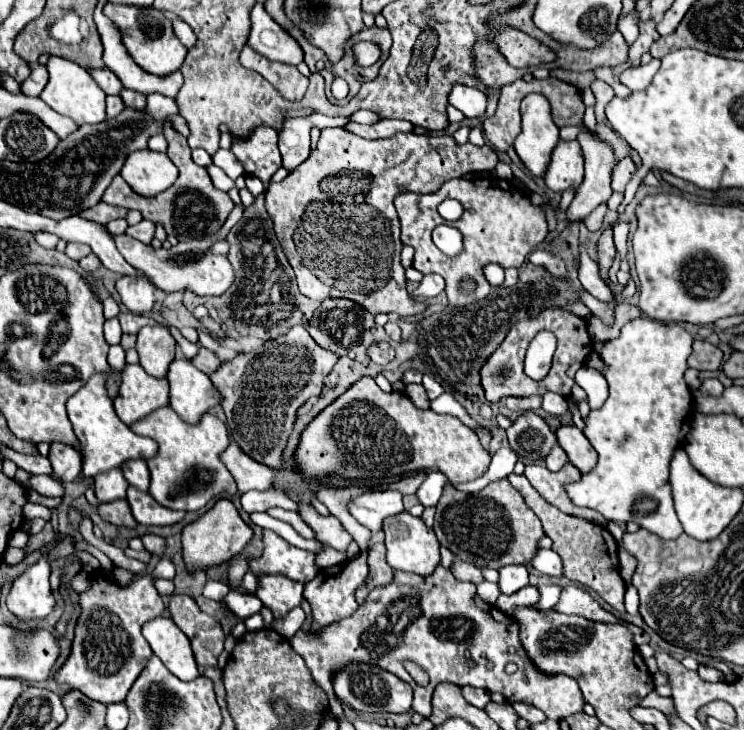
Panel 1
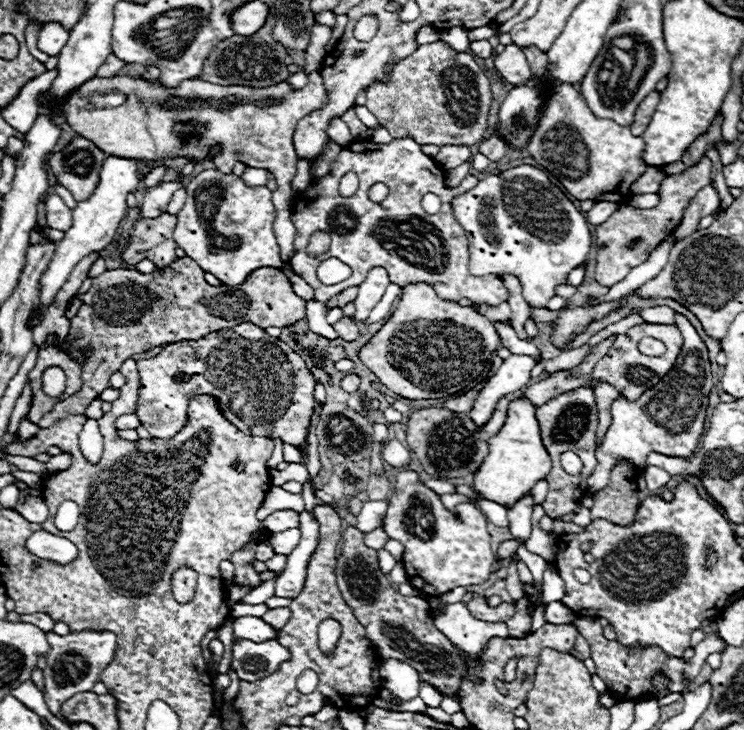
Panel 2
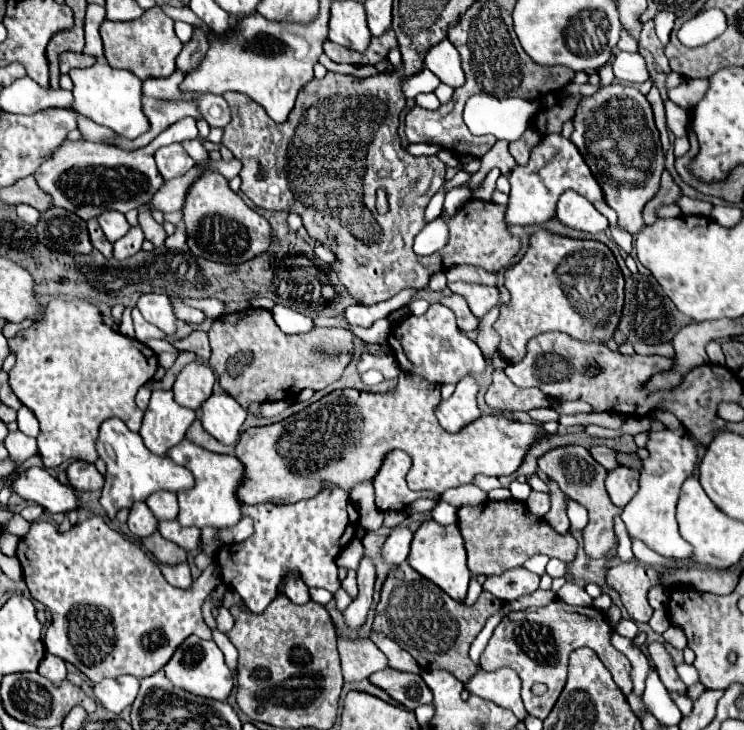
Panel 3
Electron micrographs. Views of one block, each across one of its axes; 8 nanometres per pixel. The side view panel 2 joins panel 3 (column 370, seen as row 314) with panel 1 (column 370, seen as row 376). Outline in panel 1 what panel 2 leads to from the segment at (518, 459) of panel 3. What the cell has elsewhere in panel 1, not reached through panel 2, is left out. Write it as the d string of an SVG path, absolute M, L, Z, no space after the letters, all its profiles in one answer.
M360 378L352 388L348 388L336 402L332 402L324 412L320 412L300 436L300 446L296 450L296 460L300 470L308 480L320 482L324 474L338 474L342 478L398 478L420 470L440 470L452 482L470 482L482 476L490 466L490 454L478 442L472 428L464 426L458 418L448 414L436 414L430 408L418 410L404 394L390 392L384 394L374 378Z

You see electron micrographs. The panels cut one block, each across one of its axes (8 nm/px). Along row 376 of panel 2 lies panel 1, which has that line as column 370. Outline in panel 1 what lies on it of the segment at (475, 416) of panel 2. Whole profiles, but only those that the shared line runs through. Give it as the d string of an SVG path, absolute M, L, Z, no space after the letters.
M394 490L364 492L348 502L348 512L372 532L378 532L382 528L384 518L400 514L402 510L402 494Z

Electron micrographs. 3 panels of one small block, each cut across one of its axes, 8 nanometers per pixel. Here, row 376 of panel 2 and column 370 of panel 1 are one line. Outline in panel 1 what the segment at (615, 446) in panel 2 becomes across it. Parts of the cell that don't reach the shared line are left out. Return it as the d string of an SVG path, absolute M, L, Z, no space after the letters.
M354 662L346 670L334 674L334 692L340 700L348 702L358 712L410 712L412 710L412 688L398 676L382 670L380 666L368 666Z

